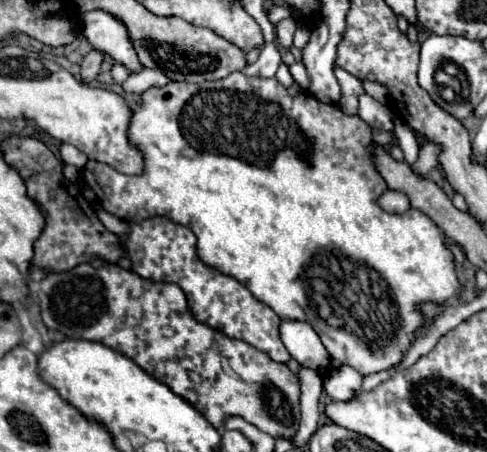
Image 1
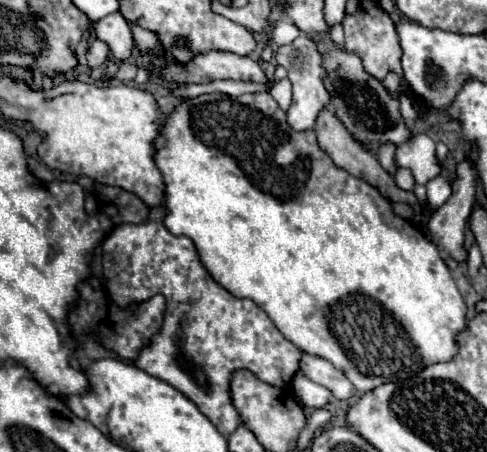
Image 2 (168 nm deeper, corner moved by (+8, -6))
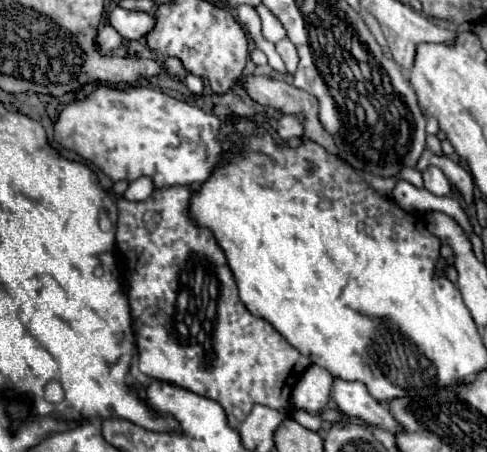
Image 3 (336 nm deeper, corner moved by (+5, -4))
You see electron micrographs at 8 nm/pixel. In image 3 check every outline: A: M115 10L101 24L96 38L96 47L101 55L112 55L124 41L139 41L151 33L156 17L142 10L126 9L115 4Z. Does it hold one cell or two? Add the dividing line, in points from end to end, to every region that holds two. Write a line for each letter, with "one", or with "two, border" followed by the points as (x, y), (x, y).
A: two, border (106, 20), (115, 30), (124, 40)

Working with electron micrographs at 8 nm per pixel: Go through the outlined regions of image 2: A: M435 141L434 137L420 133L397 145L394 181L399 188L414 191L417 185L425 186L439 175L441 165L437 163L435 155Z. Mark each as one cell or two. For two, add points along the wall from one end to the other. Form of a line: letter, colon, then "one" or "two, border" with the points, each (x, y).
A: two, border (397, 168), (401, 166), (407, 167), (413, 175), (416, 185)

